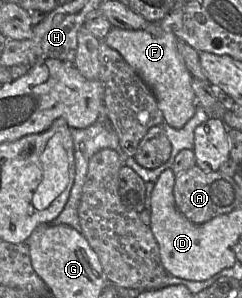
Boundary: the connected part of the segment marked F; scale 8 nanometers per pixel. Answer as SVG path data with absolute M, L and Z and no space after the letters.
M112 27L104 39L105 43L116 50L148 85L157 100L164 121L177 129L182 128L193 117L197 107L195 93L192 89L193 77L177 52L178 40L173 33L165 32L162 29L150 32L148 30L127 30L117 27Z

